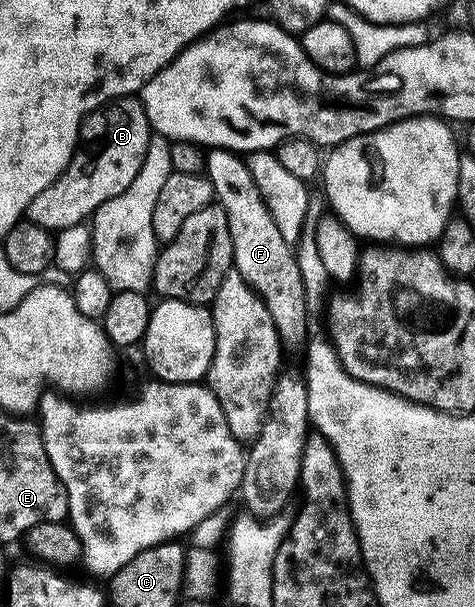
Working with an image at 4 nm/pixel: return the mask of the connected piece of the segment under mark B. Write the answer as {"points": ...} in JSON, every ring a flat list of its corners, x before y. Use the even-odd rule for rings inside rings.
{"points":[[120,96,102,108,95,108,79,127,81,143,76,147,69,166,52,184,45,186,33,202,29,202,26,219,52,234,82,225,94,216,99,206,121,194,133,182,141,170,152,135,142,99]]}

